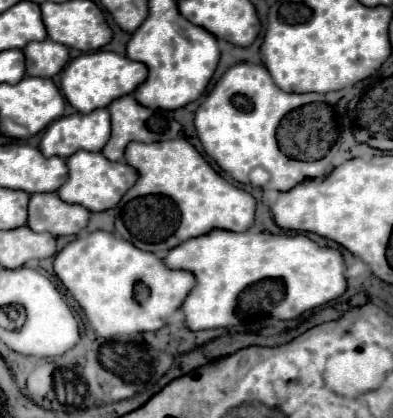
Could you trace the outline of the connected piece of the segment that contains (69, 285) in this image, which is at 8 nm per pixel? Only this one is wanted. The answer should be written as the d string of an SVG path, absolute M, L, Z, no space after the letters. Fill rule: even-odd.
M103 230L69 242L55 256L53 272L79 304L93 332L101 338L163 328L165 320L181 306L191 286L195 286L195 278L185 270L167 270L155 254L135 250L131 242ZM141 284L147 288L145 300L135 298L135 290Z

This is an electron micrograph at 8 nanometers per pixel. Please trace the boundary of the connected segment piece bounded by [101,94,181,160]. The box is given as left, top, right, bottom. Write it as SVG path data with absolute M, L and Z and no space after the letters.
M127 94L127 96L121 96L121 98L113 100L107 106L107 110L111 114L111 138L105 144L105 148L101 150L101 154L105 158L109 158L109 160L121 160L125 146L129 142L133 142L133 140L137 140L137 142L171 140L171 138L177 138L179 132L181 132L181 126L171 118L169 112L165 112L165 110L151 110L151 108L141 106L141 104L135 102L133 94Z

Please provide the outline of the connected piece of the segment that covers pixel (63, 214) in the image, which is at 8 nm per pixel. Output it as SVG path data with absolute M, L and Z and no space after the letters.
M55 192L31 194L27 226L33 232L49 232L53 236L79 234L89 220L89 210L79 204L59 200Z

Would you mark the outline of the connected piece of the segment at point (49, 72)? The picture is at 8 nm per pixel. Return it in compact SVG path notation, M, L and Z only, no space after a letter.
M53 40L29 42L23 48L23 54L25 54L25 74L39 78L55 76L69 60L69 48Z

